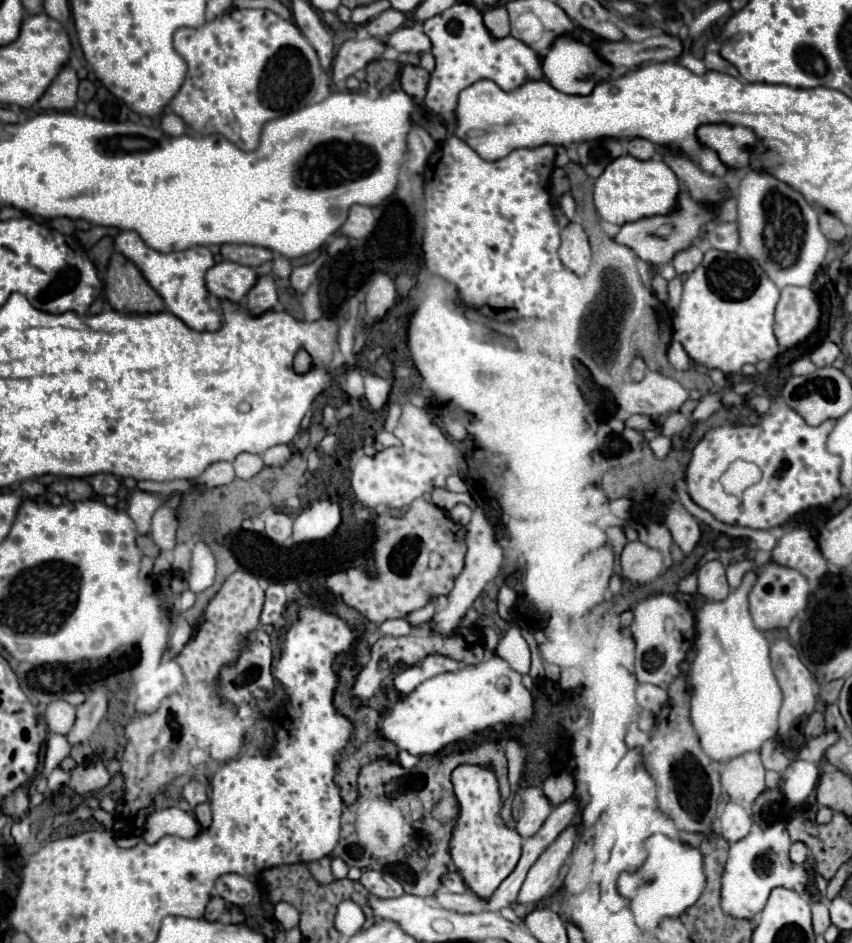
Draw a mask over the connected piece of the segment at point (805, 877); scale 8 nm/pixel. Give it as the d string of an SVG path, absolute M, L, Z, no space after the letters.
M783 822L771 826L771 836L765 830L757 830L731 844L721 880L721 910L727 916L751 920L765 908L767 898L775 888L787 888L797 894L805 894L811 882L811 872L805 866L791 862L789 848L791 838Z

